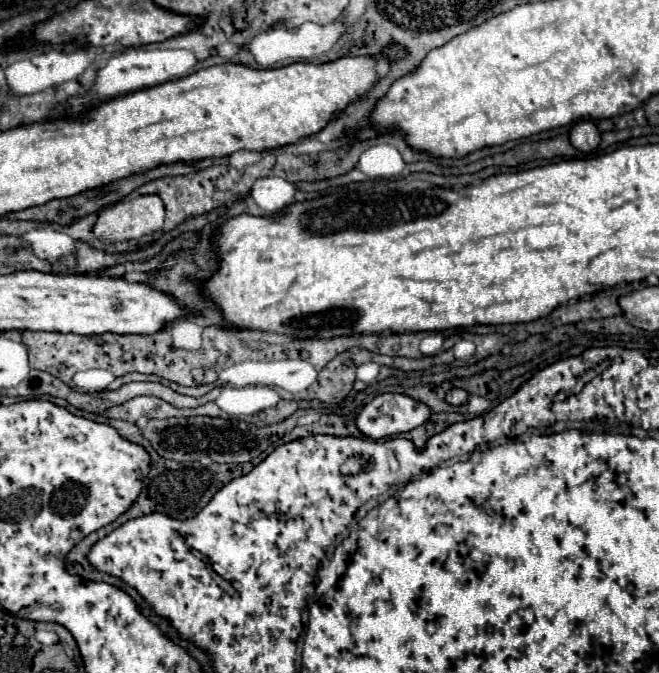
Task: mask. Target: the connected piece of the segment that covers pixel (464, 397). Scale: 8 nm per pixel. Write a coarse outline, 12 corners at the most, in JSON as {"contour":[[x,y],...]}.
{"contour":[[452,388],[446,402],[460,406],[468,402],[468,392]]}

